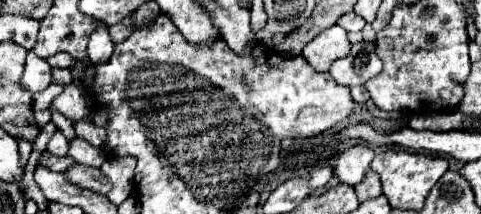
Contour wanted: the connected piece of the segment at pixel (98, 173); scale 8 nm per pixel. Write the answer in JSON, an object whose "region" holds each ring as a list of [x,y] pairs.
{"region":[[[74,164],[72,168],[68,168],[64,172],[64,176],[68,178],[70,184],[74,184],[78,188],[88,188],[88,190],[94,190],[98,194],[108,194],[108,190],[110,190],[110,182],[100,168]]]}

